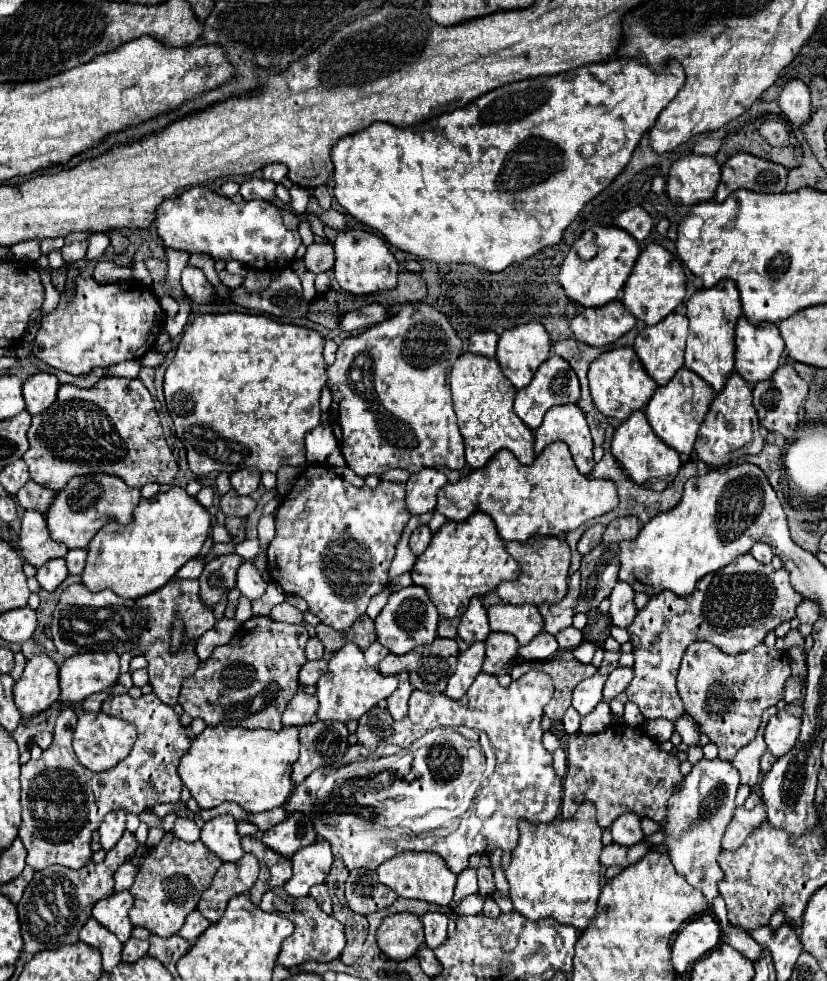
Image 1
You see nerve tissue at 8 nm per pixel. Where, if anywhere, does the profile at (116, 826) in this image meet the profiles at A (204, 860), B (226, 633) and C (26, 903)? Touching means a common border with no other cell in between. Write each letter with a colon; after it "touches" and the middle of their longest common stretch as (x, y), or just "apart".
A: apart
B: apart
C: touches (117, 841)

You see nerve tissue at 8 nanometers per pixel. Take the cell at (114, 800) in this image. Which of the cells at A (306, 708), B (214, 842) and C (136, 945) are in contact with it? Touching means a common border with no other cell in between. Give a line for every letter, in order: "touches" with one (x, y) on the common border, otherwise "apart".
A: apart
B: apart
C: apart

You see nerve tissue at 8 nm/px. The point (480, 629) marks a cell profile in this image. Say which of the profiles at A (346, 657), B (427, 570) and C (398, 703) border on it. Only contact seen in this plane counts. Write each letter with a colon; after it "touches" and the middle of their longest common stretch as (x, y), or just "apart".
A: apart
B: touches (468, 604)
C: apart

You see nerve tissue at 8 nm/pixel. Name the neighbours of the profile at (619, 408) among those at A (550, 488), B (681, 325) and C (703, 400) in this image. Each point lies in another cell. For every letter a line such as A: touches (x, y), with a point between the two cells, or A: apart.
A: apart
B: touches (643, 367)
C: touches (651, 397)

